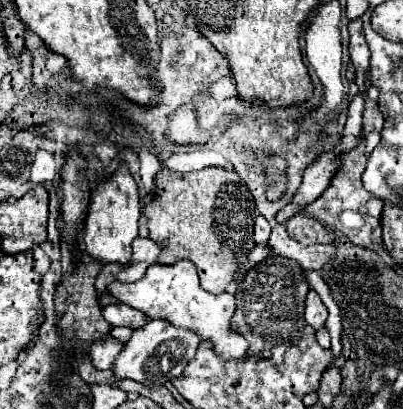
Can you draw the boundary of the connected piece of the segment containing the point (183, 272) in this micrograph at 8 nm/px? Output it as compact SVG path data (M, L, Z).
M182 259L174 265L162 265L154 263L150 265L150 271L136 281L136 283L122 283L112 281L108 285L108 293L112 293L118 301L132 305L146 313L150 319L168 319L176 327L186 327L202 335L202 339L210 339L216 347L216 351L224 359L240 359L248 351L248 343L230 329L230 319L234 315L234 295L230 293L208 293L200 287L200 279L196 273L196 265L188 259Z

